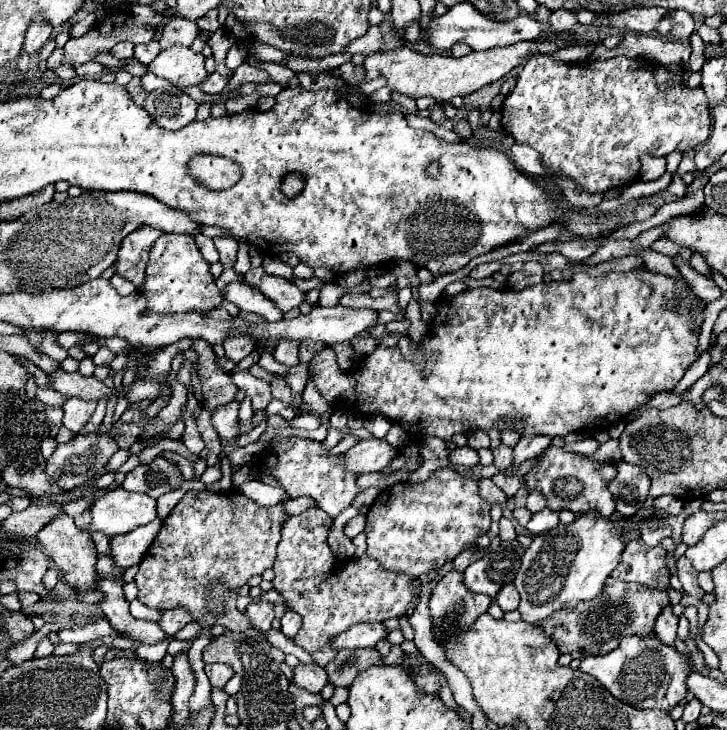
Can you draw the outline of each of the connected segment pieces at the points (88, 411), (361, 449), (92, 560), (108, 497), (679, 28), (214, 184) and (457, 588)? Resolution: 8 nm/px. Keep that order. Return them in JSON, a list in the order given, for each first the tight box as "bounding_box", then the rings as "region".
[{"bounding_box":[62,397,96,433],"region":[[[68,397],[62,405],[64,409],[64,427],[72,433],[78,433],[78,429],[92,417],[96,409],[96,401],[84,401],[78,397]]]},{"bounding_box":[344,439,398,475],"region":[[[360,439],[344,453],[344,469],[356,475],[382,471],[396,455],[398,449],[384,439]]]},{"bounding_box":[36,515,98,593],"region":[[[58,515],[56,519],[52,519],[52,523],[48,523],[38,535],[36,535],[38,543],[46,549],[48,557],[56,563],[64,583],[68,587],[72,587],[76,593],[80,591],[92,591],[96,589],[96,583],[98,583],[98,571],[96,571],[96,561],[98,561],[98,555],[96,555],[96,547],[94,547],[94,541],[88,533],[84,531],[78,531],[78,527],[74,525],[74,519],[68,517],[68,515]]]},{"bounding_box":[88,489,156,537],"region":[[[114,489],[96,499],[88,531],[98,531],[106,537],[130,533],[132,529],[156,519],[156,499],[126,489]]]},{"bounding_box":[656,11,694,41],"region":[[[670,11],[664,15],[664,19],[656,25],[656,31],[664,39],[676,39],[676,41],[688,41],[690,33],[694,31],[694,19],[688,15],[688,11]]]},{"bounding_box":[188,155,242,190],"region":[[[197,155],[188,166],[189,173],[209,189],[222,190],[235,185],[242,174],[239,165],[229,159]]]},{"bounding_box":[428,571,494,643],"region":[[[450,571],[446,573],[440,583],[436,585],[436,589],[432,591],[432,597],[430,597],[430,603],[428,603],[428,609],[430,609],[430,617],[432,617],[432,633],[434,633],[434,639],[436,643],[446,643],[450,637],[456,637],[458,631],[468,631],[474,621],[488,611],[490,603],[494,599],[488,597],[488,595],[480,595],[480,593],[472,593],[464,587],[462,583],[462,573],[458,571]]]}]

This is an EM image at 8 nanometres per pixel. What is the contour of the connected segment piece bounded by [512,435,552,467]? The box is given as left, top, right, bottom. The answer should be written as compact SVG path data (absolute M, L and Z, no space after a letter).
M530 435L530 437L520 437L520 441L514 447L514 461L512 465L518 467L528 459L534 459L536 455L540 455L540 451L544 451L544 447L550 443L550 437L544 435Z

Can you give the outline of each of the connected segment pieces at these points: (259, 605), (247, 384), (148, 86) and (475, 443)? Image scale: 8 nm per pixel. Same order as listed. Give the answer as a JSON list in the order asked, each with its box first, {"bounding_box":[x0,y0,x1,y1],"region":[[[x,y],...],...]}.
[{"bounding_box":[246,601,274,631],"region":[[[254,601],[248,605],[246,609],[246,615],[250,617],[252,625],[260,631],[268,631],[270,629],[270,623],[274,619],[274,605],[272,603],[266,603],[266,601]]]},{"bounding_box":[232,371,272,413],"region":[[[234,371],[232,373],[234,383],[246,391],[246,397],[252,401],[252,409],[254,413],[266,409],[266,405],[270,403],[272,395],[270,395],[270,383],[256,379],[254,375],[250,375],[248,371]]]},{"bounding_box":[142,73,170,91],"region":[[[146,73],[146,75],[142,77],[142,87],[144,87],[144,91],[152,91],[152,89],[158,89],[158,87],[168,87],[168,85],[170,85],[168,81],[156,77],[154,73]]]},{"bounding_box":[467,431,490,451],"region":[[[484,431],[470,432],[467,435],[467,445],[478,451],[481,448],[490,447],[490,438],[488,434]]]}]

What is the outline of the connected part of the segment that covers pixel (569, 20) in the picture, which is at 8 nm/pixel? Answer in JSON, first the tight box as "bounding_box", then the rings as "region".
{"bounding_box":[550,9,576,33],"region":[[[556,9],[550,13],[550,29],[552,31],[558,31],[558,33],[566,33],[566,31],[572,31],[576,27],[576,15],[572,11],[566,11],[566,9]]]}

